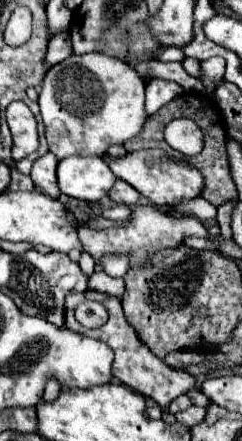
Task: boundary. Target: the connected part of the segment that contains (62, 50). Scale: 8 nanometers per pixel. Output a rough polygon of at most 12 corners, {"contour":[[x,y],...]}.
{"contour":[[69,29],[51,37],[47,69],[73,53]]}

